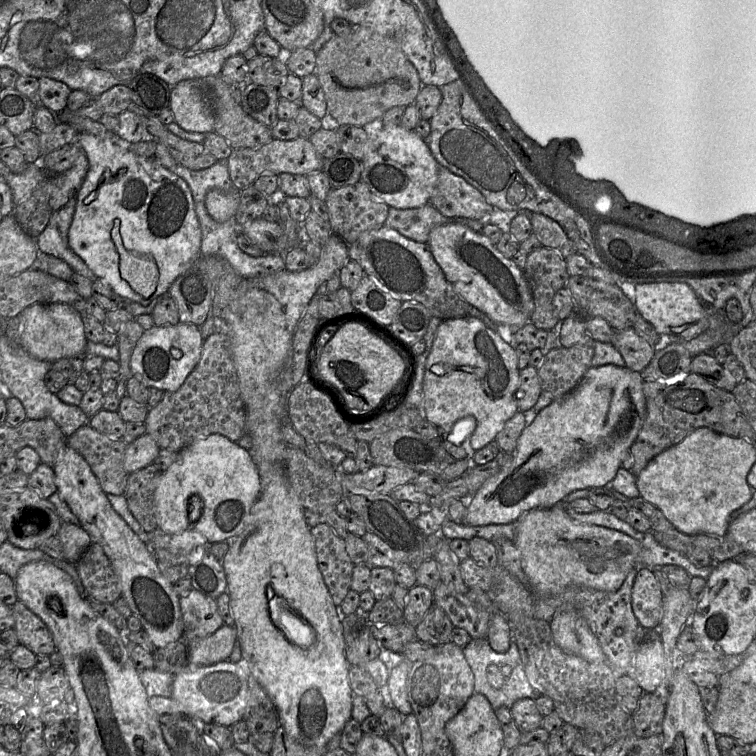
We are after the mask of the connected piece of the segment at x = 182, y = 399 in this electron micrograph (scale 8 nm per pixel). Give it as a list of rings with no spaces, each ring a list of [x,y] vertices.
[[[214,333],[203,342],[201,359],[195,369],[187,377],[183,385],[176,391],[164,392],[161,401],[150,408],[145,421],[148,433],[161,449],[180,452],[199,438],[211,434],[221,434],[233,442],[237,442],[246,432],[246,410],[242,399],[239,379],[232,357],[231,340],[227,334]]]

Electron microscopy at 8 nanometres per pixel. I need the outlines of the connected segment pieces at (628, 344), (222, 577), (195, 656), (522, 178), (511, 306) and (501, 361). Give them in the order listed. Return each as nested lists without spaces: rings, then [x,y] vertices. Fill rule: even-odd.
[[[633,327],[616,331],[613,345],[623,357],[625,367],[637,372],[642,372],[655,354],[655,347]]]
[[[209,545],[198,546],[188,566],[192,588],[217,599],[227,591],[227,576],[222,563],[209,552]]]
[[[223,624],[213,634],[186,642],[189,666],[210,666],[226,661],[237,641],[234,625]]]
[[[457,79],[456,81],[445,84],[439,88],[442,99],[436,112],[429,120],[430,134],[427,137],[427,145],[439,166],[462,177],[470,185],[476,188],[493,209],[517,211],[520,213],[538,213],[557,222],[572,242],[576,253],[584,256],[593,266],[599,267],[610,273],[606,268],[605,263],[602,263],[595,253],[589,224],[575,211],[565,205],[559,198],[540,185],[525,170],[516,156],[504,145],[487,123],[471,97],[466,92],[462,82]]]
[[[447,223],[431,230],[427,244],[446,280],[454,291],[471,306],[487,314],[495,323],[508,326],[513,331],[530,322],[534,303],[523,271],[512,259],[505,257],[486,236],[462,224]]]
[[[466,315],[443,319],[436,330],[424,372],[422,411],[428,422],[449,431],[457,421],[472,418],[475,429],[461,444],[472,455],[495,440],[506,422],[518,411],[515,393],[519,388],[520,370],[514,343],[504,341],[497,332],[476,317]]]

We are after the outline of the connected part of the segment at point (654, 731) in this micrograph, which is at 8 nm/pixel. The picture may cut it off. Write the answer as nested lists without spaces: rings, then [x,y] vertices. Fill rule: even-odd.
[[[644,693],[632,714],[633,732],[639,738],[660,735],[665,716],[665,704],[656,693]]]

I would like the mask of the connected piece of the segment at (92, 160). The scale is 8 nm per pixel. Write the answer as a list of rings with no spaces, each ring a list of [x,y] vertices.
[[[80,132],[76,143],[81,147],[89,163],[87,175],[78,194],[75,213],[68,232],[68,243],[72,251],[77,254],[95,276],[109,286],[112,291],[124,301],[139,303],[147,306],[159,296],[167,295],[173,282],[187,269],[195,264],[201,256],[201,230],[195,212],[194,201],[187,183],[169,169],[137,156],[127,148],[120,147],[91,134]]]

